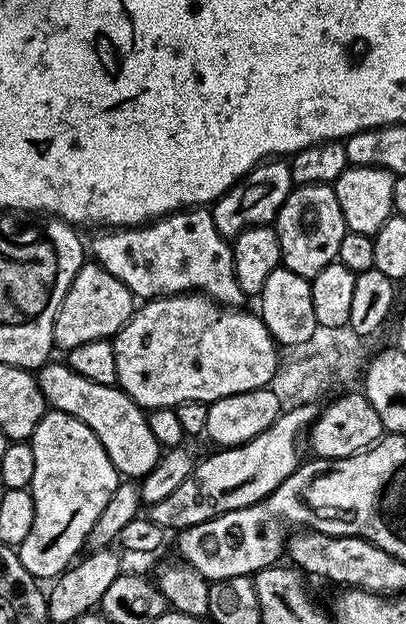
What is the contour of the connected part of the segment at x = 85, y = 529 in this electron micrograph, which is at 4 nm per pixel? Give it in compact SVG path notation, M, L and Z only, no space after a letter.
M45 411L30 443L34 450L34 478L30 489L34 498L34 526L26 542L19 544L18 551L22 566L26 566L28 573L37 581L48 582L65 572L81 555L94 522L98 522L102 510L106 510L106 502L110 502L110 494L114 494L114 490L122 483L122 477L96 435L78 418L65 412Z

